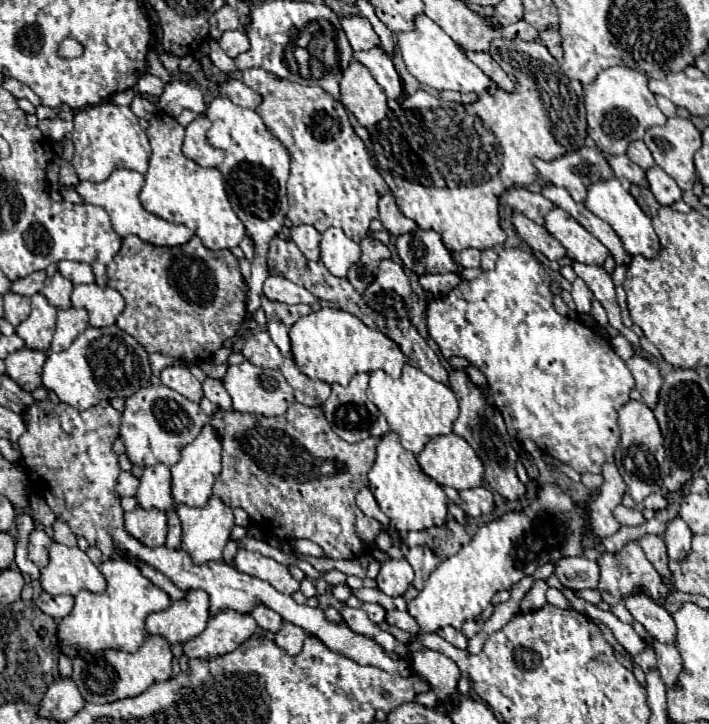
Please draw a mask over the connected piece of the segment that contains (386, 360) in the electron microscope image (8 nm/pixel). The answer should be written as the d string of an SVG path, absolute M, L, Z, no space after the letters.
M322 307L300 317L290 329L290 341L292 357L300 371L310 379L324 379L330 385L348 385L356 373L372 373L376 369L382 369L392 377L400 377L402 367L406 365L402 349L390 337L364 325L352 313L336 307Z

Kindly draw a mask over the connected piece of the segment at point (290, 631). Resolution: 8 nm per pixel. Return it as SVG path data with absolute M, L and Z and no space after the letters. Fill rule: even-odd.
M284 621L282 627L280 627L280 631L276 633L276 643L282 649L286 649L290 655L298 655L302 651L304 637L306 637L306 631L304 629L300 629L300 627Z

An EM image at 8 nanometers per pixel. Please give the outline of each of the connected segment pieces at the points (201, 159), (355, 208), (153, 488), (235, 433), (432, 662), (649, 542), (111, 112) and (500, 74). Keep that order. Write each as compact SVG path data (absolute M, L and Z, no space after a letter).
M198 117L186 127L186 137L182 145L182 153L196 161L202 167L218 167L224 161L224 151L214 149L206 141L206 131L210 129L210 119L208 117Z
M246 69L246 71L242 73L242 81L244 81L248 87L260 91L260 95L264 95L264 103L262 103L260 107L256 107L256 113L264 119L264 125L272 131L272 135L276 135L276 137L284 143L284 147L286 147L288 153L290 153L288 213L286 213L286 217L292 221L292 225L312 225L312 227L316 227L320 233L324 233L328 227L340 227L340 229L342 229L350 239L356 239L356 241L364 239L364 237L368 235L368 225L370 225L370 221L372 221L372 219L378 219L378 199L380 199L380 195L384 195L384 191L388 191L388 185L384 183L382 175L380 175L380 173L376 171L376 167L372 165L370 155L368 155L368 151L366 151L366 147L364 147L364 143L362 143L362 139L354 133L354 129L352 129L352 125L350 125L350 121L348 121L346 111L342 111L340 105L338 105L338 109L336 109L334 99L332 99L324 89L320 89L320 87L308 87L308 85L300 85L300 83L294 83L294 81L288 81L288 79L284 81L284 79L274 77L272 73L266 73L264 69Z
M162 463L144 467L144 475L140 477L140 487L136 493L136 501L144 509L162 509L168 511L174 505L172 497L172 475L170 469Z
M294 403L280 417L218 411L210 423L222 439L222 471L214 481L214 495L224 499L232 509L242 507L252 523L260 525L260 531L284 541L310 539L332 559L358 559L366 551L366 545L382 531L382 523L366 517L354 501L356 493L368 485L378 439L368 437L350 445L330 429L322 407L306 407L302 403Z
M418 649L412 653L412 667L432 685L428 693L415 697L414 702L424 707L434 707L440 699L456 693L460 669L454 661L432 649Z
M644 535L640 539L640 545L644 549L644 553L648 555L648 561L656 567L656 571L660 571L660 575L664 575L664 579L670 577L670 569L668 569L668 553L666 553L666 543L662 535Z
M100 103L96 107L86 107L76 113L74 129L70 133L74 141L74 157L72 165L80 177L80 181L104 181L112 171L124 167L138 173L146 173L150 159L150 143L146 131L138 125L138 117L130 111L130 107L120 107L112 103Z
M466 51L468 59L472 59L472 63L476 63L500 89L504 91L514 91L516 85L514 81L502 71L502 67L488 55L488 53L476 53L476 51Z

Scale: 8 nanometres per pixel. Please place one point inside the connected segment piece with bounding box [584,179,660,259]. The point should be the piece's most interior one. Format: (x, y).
(609, 200)

